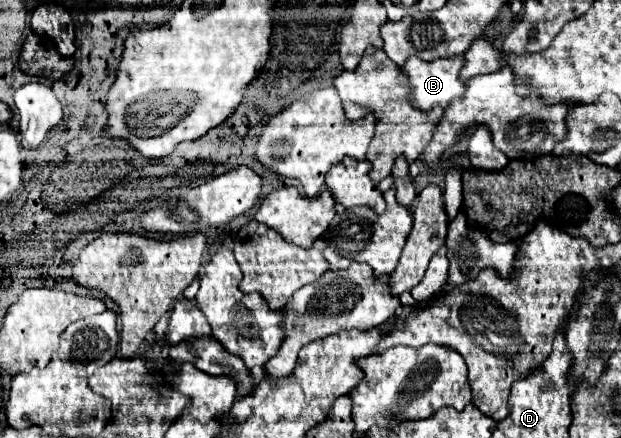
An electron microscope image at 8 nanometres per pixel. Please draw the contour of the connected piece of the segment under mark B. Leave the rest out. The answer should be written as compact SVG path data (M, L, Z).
M463 54L433 62L409 58L401 66L401 70L413 86L411 104L419 110L431 110L433 106L447 108L453 98L465 92L467 82L459 78L459 70L463 68L463 64Z

